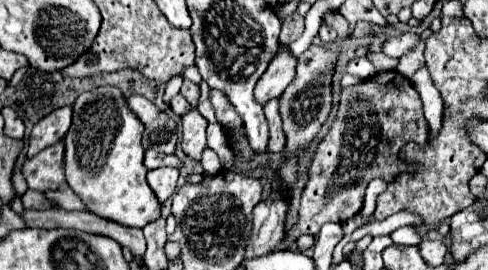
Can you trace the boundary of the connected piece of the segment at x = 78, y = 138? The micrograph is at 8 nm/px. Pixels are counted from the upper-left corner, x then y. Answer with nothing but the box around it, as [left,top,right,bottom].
[63,86,161,228]

